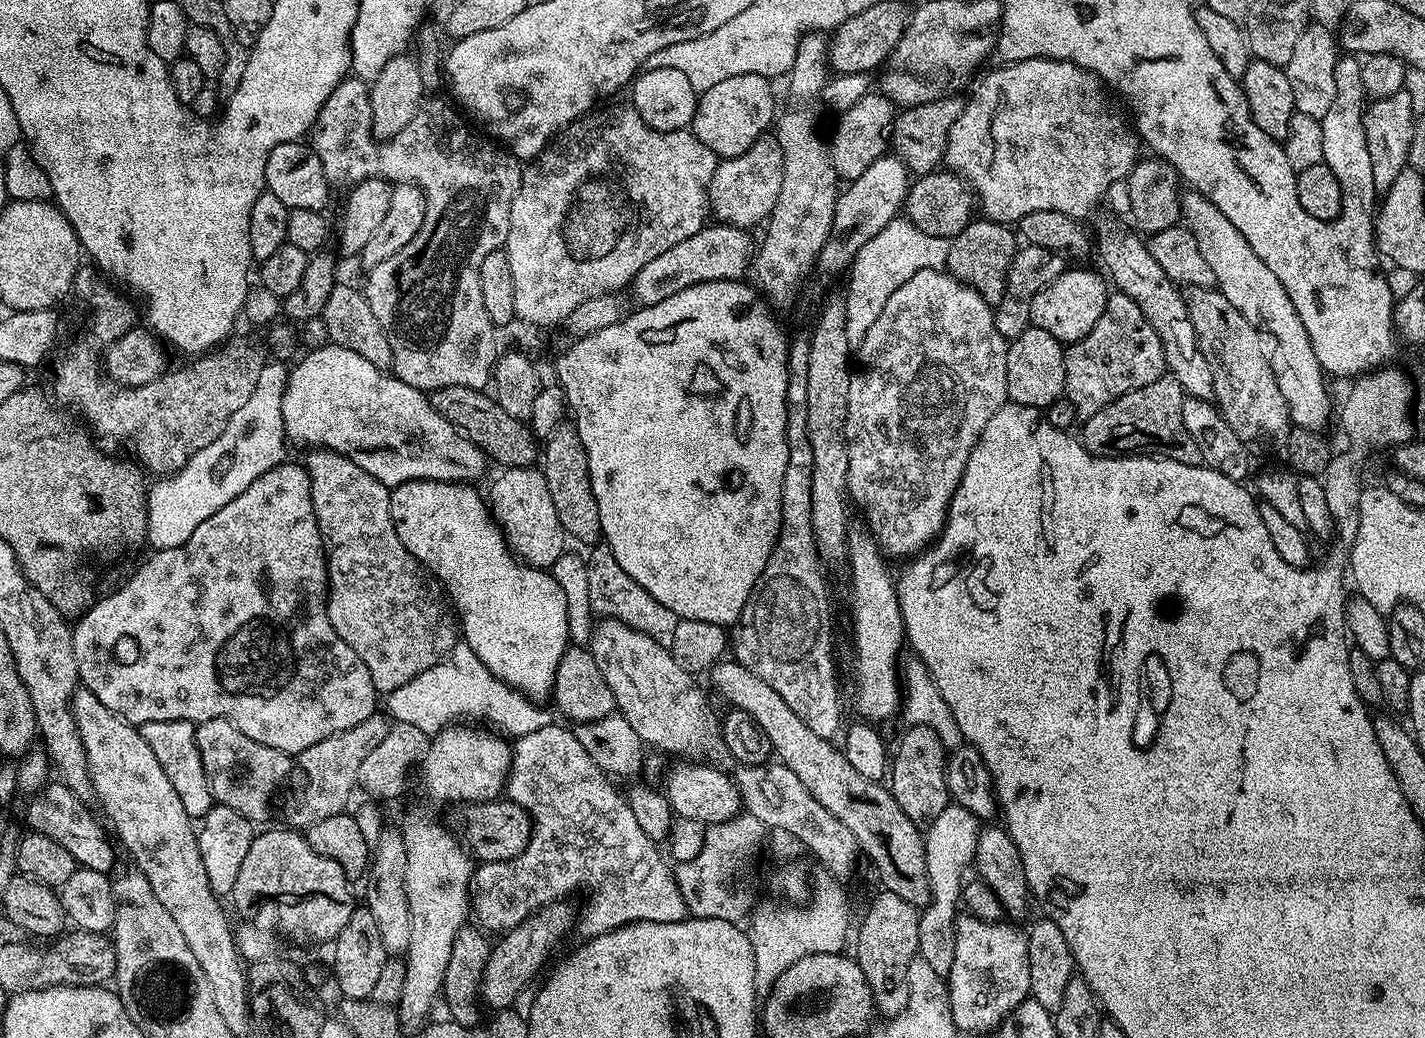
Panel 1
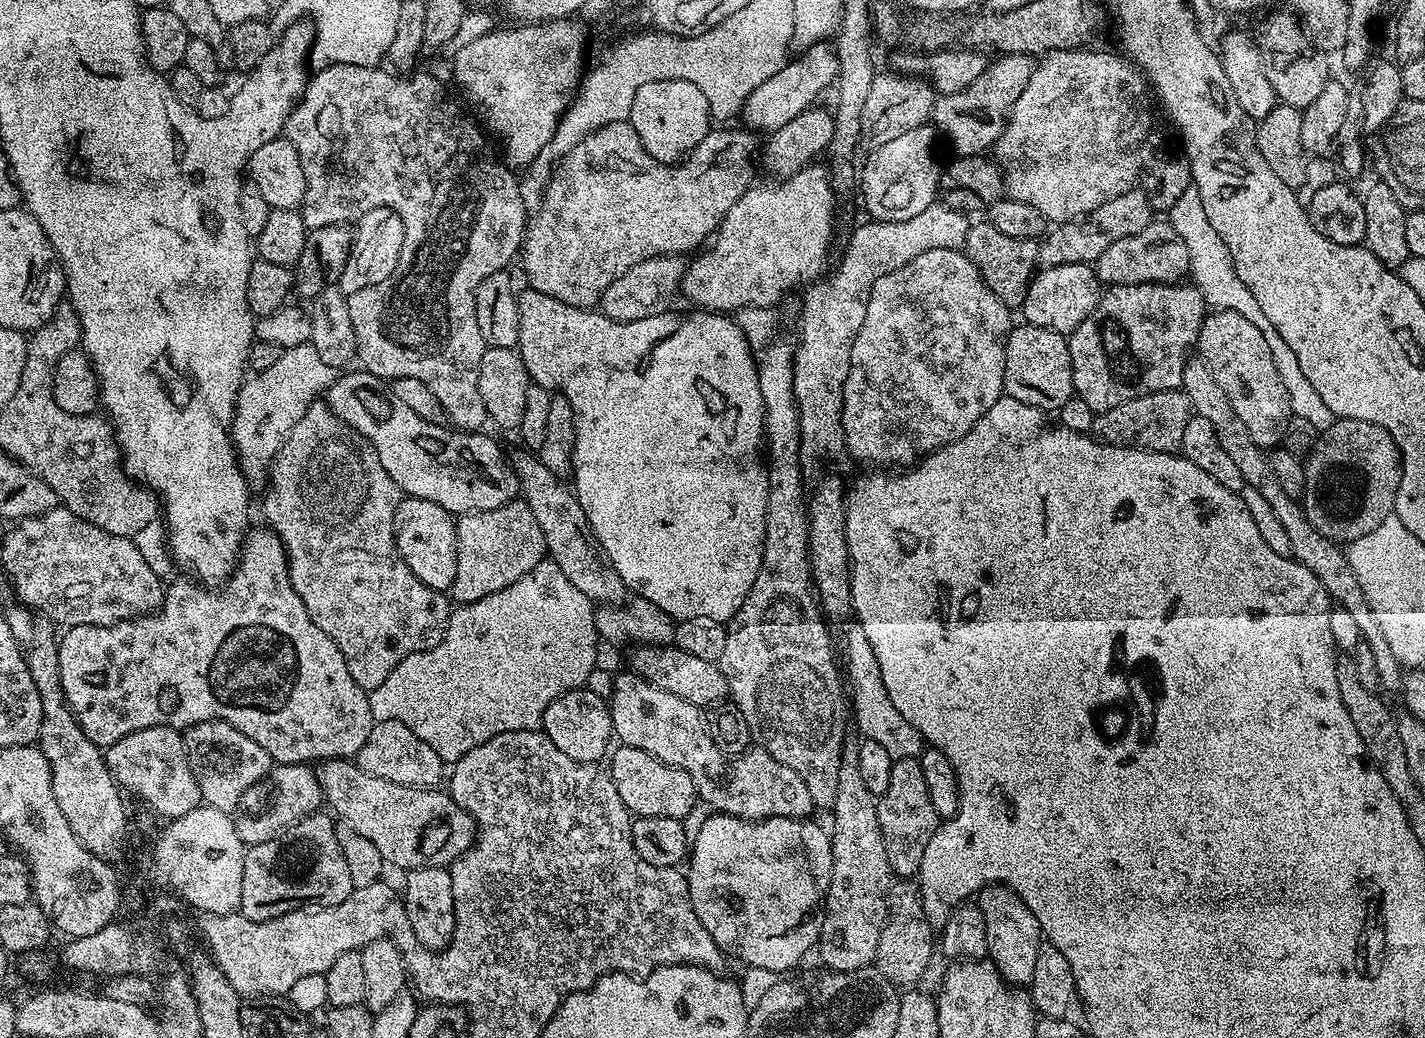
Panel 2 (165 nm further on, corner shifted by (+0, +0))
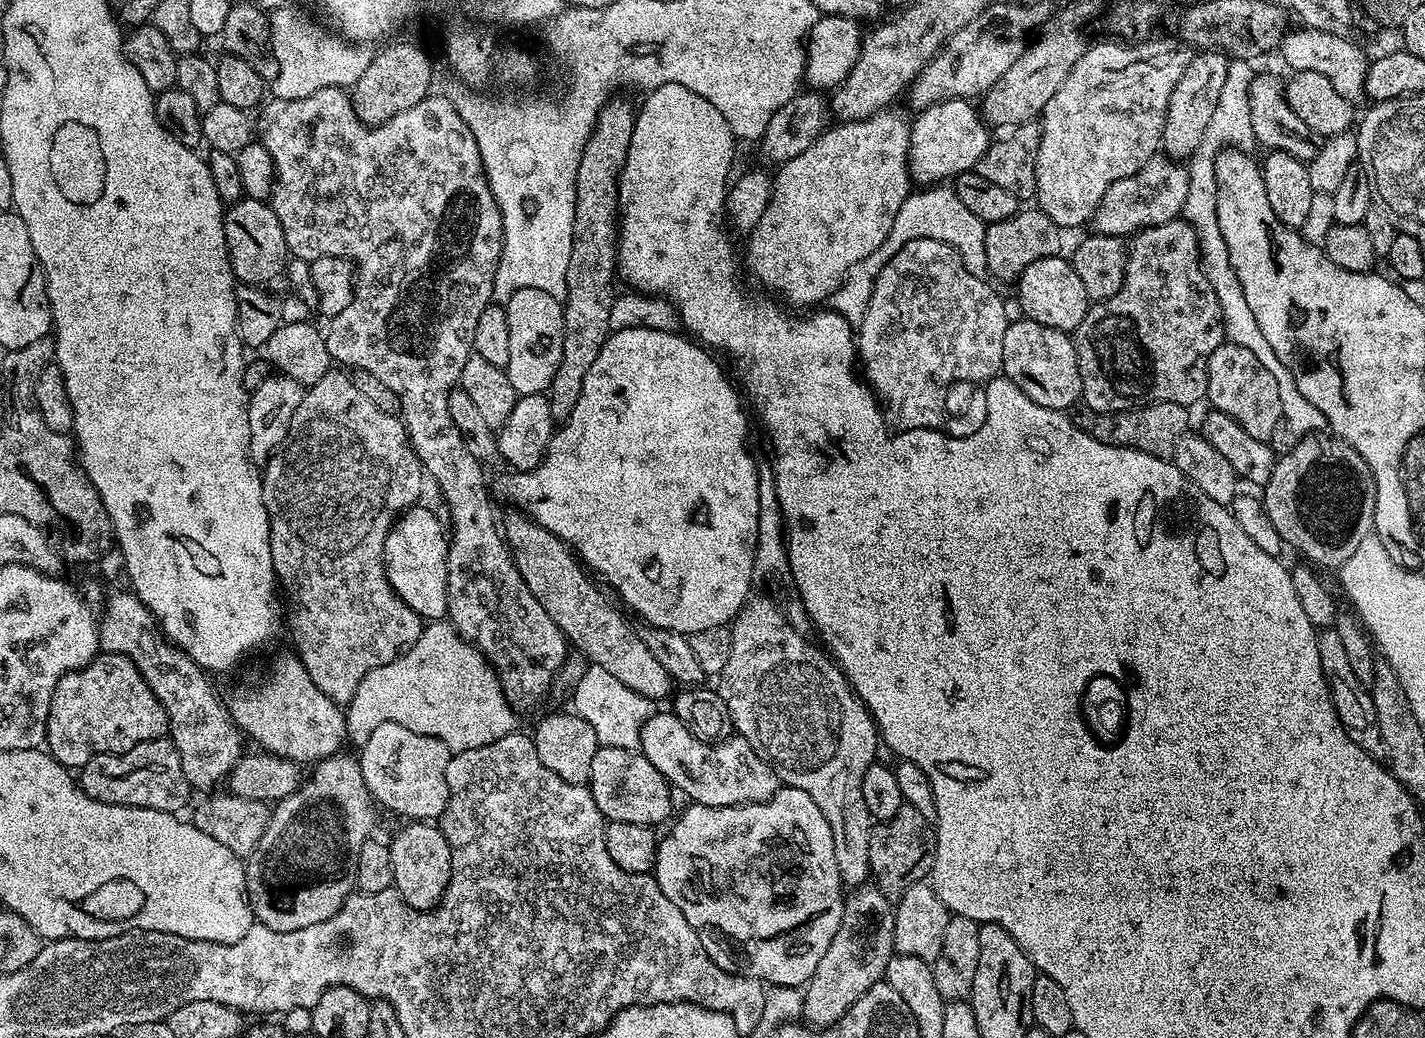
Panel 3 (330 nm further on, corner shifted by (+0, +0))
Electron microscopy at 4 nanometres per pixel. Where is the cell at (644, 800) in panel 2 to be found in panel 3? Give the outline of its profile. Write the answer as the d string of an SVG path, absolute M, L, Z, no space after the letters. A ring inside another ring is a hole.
M597 747L594 762L590 762L590 778L586 786L592 792L594 806L598 806L605 821L660 826L674 812L668 780L658 770L654 770L654 766L639 750Z

